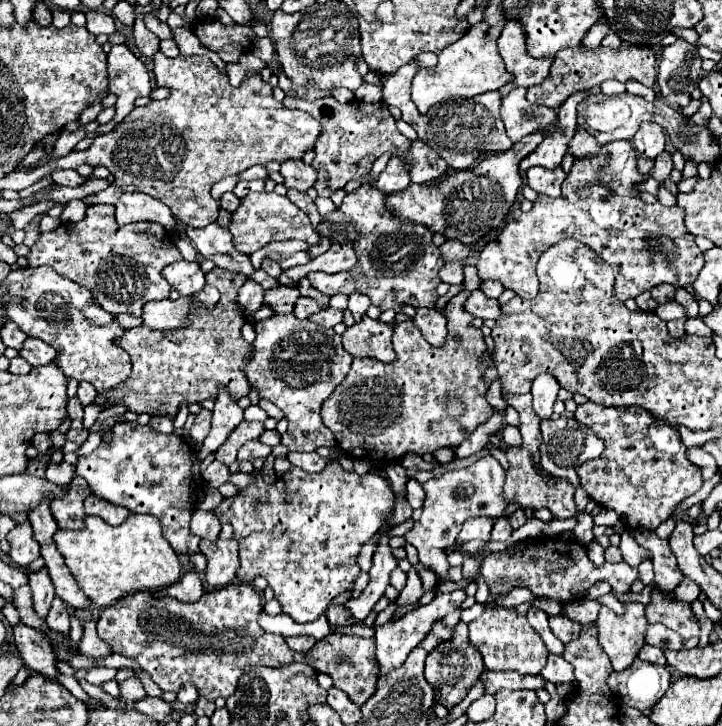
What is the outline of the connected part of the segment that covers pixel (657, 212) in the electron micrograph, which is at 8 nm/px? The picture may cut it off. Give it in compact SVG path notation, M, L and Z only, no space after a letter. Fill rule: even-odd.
M628 140L610 142L600 150L600 154L576 160L566 180L562 182L560 198L554 200L548 196L538 196L530 212L522 212L518 206L512 208L506 226L500 228L496 238L492 238L480 252L480 258L476 264L478 276L482 280L498 280L504 284L504 288L514 290L522 298L534 298L538 294L538 278L534 270L536 270L536 262L540 254L564 238L574 238L578 242L584 242L588 248L592 248L602 260L606 260L614 268L614 274L616 274L614 292L618 294L620 302L624 302L626 298L636 298L640 292L650 290L652 286L662 284L662 282L672 284L676 288L692 284L696 280L696 274L700 272L700 266L704 264L704 256L702 256L702 250L694 242L696 236L688 234L688 228L684 226L684 210L680 210L678 206L666 208L662 204L644 204L638 198L638 190L634 188L634 184L638 182L644 182L644 178L638 174L636 150ZM646 236L670 236L678 246L676 260L664 258L664 254L648 248L644 244Z

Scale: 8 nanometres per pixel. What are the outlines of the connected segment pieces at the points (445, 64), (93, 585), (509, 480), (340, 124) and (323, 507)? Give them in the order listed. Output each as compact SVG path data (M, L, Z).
M476 24L470 28L468 34L464 34L460 40L456 40L452 46L444 48L438 54L438 64L432 68L418 68L414 80L412 80L412 100L416 108L426 114L430 106L442 100L456 100L456 98L472 98L476 94L498 90L500 86L508 84L512 76L504 70L504 62L498 54L496 42L490 42L484 38L488 26Z
M130 514L120 526L110 526L100 516L86 516L84 530L58 530L54 540L66 558L66 566L92 604L106 608L138 590L158 590L182 576L178 554L162 534L158 518Z
M532 394L509 395L506 397L508 404L518 410L520 414L520 434L522 434L522 446L508 446L506 458L510 468L506 470L506 482L504 482L504 500L518 504L522 510L540 510L548 508L552 512L552 518L575 518L579 524L573 530L578 543L586 546L593 541L594 527L593 517L585 511L577 509L574 504L574 486L566 478L550 478L552 484L548 484L548 478L542 476L538 470L540 466L540 418L532 410Z
M332 96L322 98L322 100L300 100L300 98L284 98L282 102L286 108L300 108L304 112L310 112L322 126L322 132L318 136L318 142L314 146L316 158L312 162L314 170L318 172L318 180L314 184L318 196L332 196L336 190L344 188L350 180L354 178L370 178L368 172L374 164L374 160L378 156L382 156L386 150L392 150L396 146L398 156L404 158L402 150L408 148L408 138L404 138L396 126L394 126L394 118L392 114L386 110L386 106L380 104L366 104L360 100L354 100L348 104L348 112L338 112L336 108L340 106L340 102Z
M330 460L318 474L292 468L272 484L262 482L258 472L258 482L254 486L244 488L234 500L224 500L214 512L222 524L220 538L236 538L240 542L242 566L238 578L242 582L252 582L254 576L264 576L284 614L292 616L296 622L312 622L324 614L334 596L352 590L360 574L356 558L362 546L378 532L392 504L394 492L380 472L368 472L364 476L358 476L356 472L348 474L338 460Z

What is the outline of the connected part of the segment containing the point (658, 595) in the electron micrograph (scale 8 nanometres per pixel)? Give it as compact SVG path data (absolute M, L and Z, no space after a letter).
M652 588L650 602L646 604L646 618L652 624L656 624L656 622L666 624L674 632L678 632L684 640L700 634L700 622L694 616L692 604L668 598L658 588Z

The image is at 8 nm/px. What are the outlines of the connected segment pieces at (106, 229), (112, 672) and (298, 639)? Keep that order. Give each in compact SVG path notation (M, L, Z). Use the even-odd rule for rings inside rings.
M94 204L88 206L84 220L64 222L56 230L42 234L26 258L28 266L52 266L60 276L86 286L106 312L140 316L148 300L168 298L170 286L162 270L182 256L164 226L156 222L118 226L112 204Z
M98 666L98 668L90 668L88 672L88 682L90 684L96 684L96 686L102 686L104 682L108 680L114 680L116 678L116 668L104 668L104 666Z
M292 636L292 638L286 638L286 642L288 642L288 646L290 646L292 650L296 650L296 652L310 650L310 648L316 644L316 640L314 640L312 636Z

